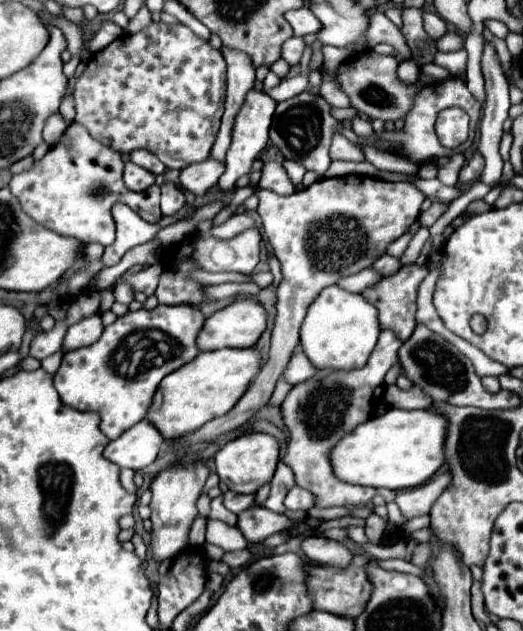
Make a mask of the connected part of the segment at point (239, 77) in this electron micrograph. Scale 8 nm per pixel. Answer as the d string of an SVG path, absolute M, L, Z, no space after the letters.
M223 47L223 57L227 61L227 101L221 129L211 149L211 157L221 163L225 163L225 151L229 149L231 143L231 131L237 111L243 107L245 95L255 87L255 67L247 55Z

